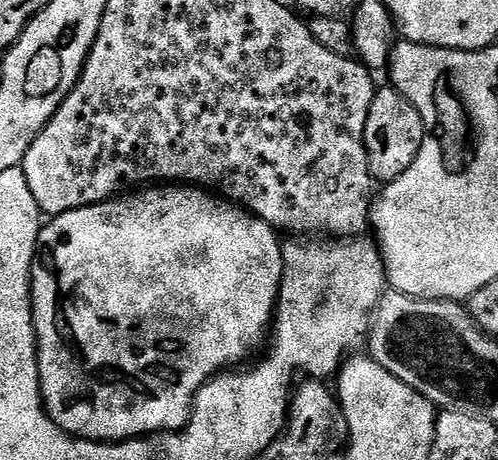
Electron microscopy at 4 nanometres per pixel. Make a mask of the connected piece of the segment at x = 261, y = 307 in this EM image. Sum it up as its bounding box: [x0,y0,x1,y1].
[30,186,283,442]

